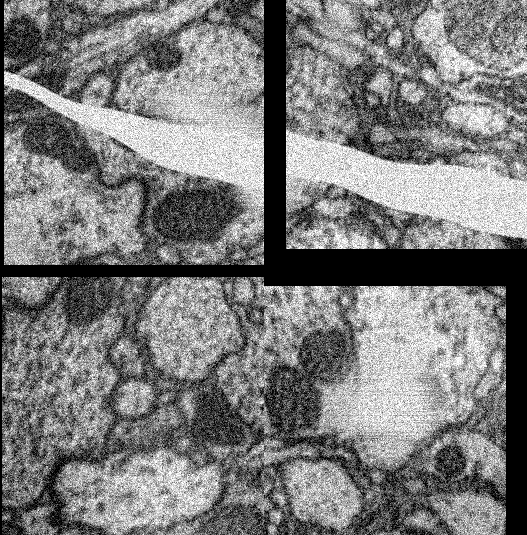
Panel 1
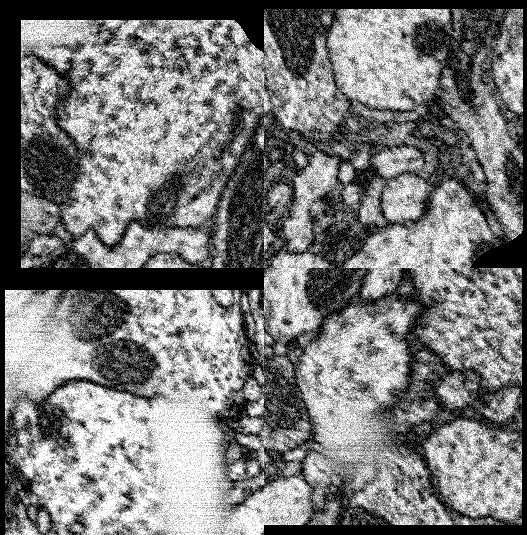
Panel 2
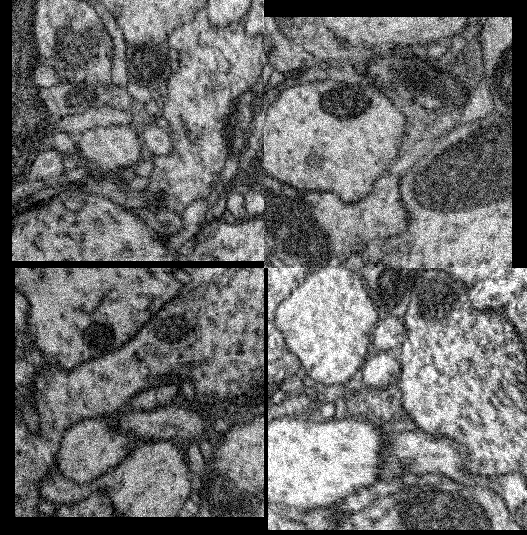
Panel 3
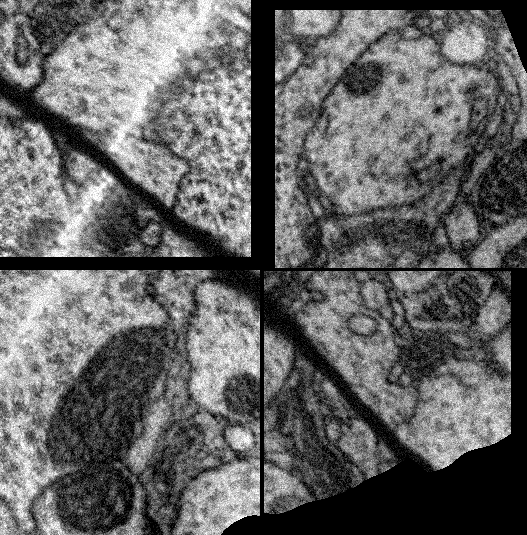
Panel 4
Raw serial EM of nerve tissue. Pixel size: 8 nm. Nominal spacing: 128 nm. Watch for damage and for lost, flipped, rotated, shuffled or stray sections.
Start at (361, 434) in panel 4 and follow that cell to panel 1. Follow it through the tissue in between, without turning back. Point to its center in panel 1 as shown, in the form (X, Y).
(338, 13)

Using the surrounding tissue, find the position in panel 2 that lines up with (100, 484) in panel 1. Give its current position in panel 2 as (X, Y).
(384, 324)

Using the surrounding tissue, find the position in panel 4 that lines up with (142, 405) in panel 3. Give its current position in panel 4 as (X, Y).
(299, 40)

